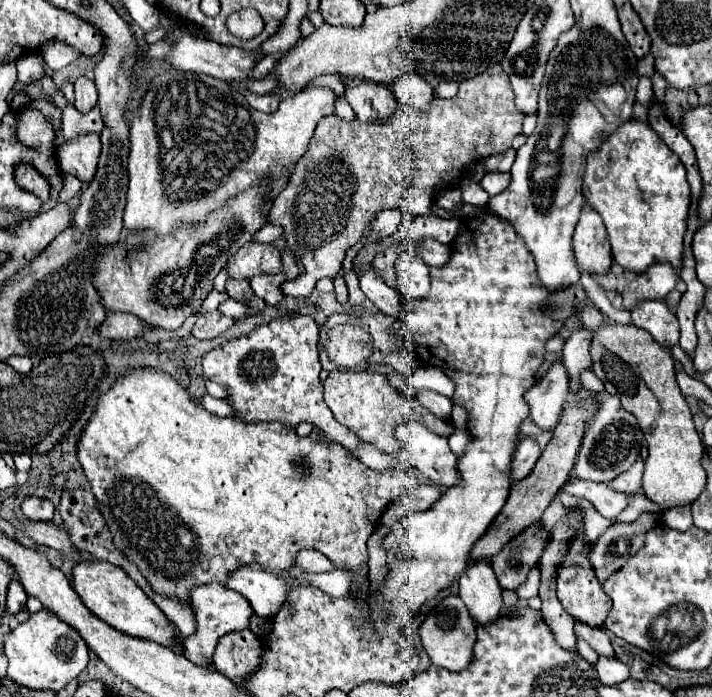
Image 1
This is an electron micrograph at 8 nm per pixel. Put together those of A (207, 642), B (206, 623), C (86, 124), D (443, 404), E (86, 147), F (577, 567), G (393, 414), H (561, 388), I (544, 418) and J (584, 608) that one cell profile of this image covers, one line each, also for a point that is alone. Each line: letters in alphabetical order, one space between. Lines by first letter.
A B
C
D
E
F J
G
H I

